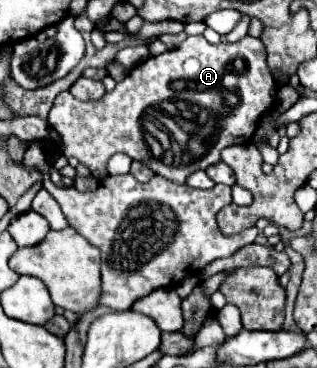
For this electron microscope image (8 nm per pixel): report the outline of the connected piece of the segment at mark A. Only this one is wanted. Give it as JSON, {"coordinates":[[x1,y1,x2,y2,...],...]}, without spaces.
{"coordinates":[[188,36,178,48,174,50,166,50,164,54,158,54,158,56,150,56,148,60,144,60,140,66,134,66,128,76,116,84,116,88,112,92,106,92,100,100,78,100,74,98,70,92,62,92,56,96,54,100,54,106,50,110,50,116,48,116,48,122,54,130,58,130,58,134,62,136,62,144,64,144,64,150,62,154,66,158,78,158,78,162,86,164,92,172,92,176,98,180,98,178,104,178,108,172,106,172,106,162,110,156,122,152,126,156,130,156,132,160,138,160,142,164,146,164,148,168,152,168,158,176,164,176,166,180,172,180,176,184,186,184,186,178,196,172,196,170,206,170,208,166,220,162,220,152,228,146,234,146,234,144,248,144,258,128,258,120,264,116,264,112,268,112,270,106,276,104,276,92,278,92,278,84,266,64,266,54,264,54,264,44,258,40,258,38,252,38,252,36,244,36,240,42,236,44,230,44,230,42,220,42,220,44,210,44,204,36]]}

